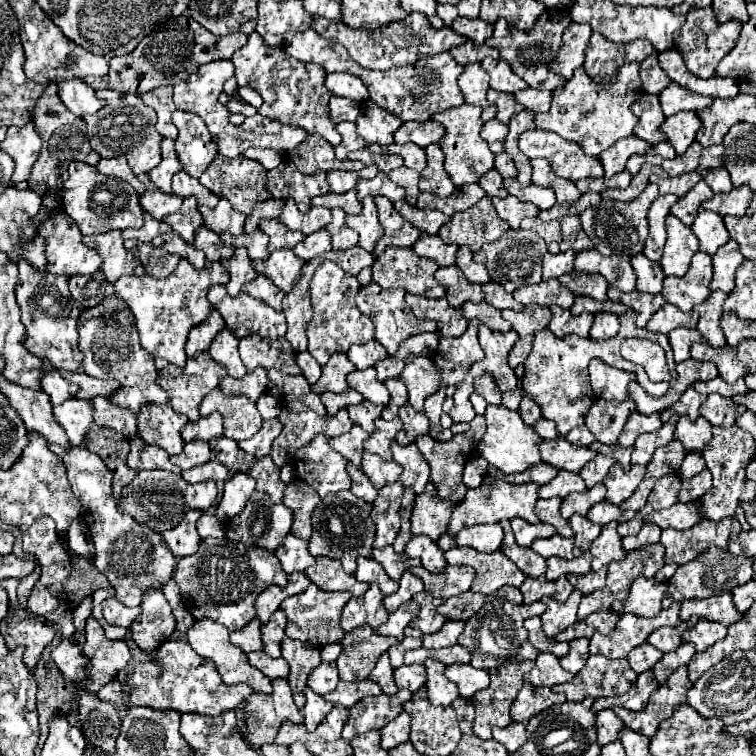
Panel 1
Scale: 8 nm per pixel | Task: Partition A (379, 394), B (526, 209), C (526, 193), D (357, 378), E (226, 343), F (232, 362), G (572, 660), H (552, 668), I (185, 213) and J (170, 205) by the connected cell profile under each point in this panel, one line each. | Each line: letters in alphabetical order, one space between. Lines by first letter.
A D
B
C
E F
G
H
I
J

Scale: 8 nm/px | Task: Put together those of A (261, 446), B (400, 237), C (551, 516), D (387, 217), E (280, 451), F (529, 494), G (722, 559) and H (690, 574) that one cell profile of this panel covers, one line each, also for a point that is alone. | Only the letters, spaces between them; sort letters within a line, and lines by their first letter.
A
B D
C
E
F
G H

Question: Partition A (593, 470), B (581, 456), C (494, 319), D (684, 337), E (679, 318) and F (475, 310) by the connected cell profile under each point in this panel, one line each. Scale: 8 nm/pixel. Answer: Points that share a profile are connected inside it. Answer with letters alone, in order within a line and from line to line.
A
B
C F
D
E

